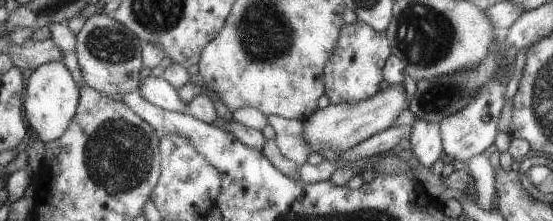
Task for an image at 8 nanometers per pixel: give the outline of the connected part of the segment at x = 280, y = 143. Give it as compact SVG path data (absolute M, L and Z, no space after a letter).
M266 116L266 122L274 132L274 140L280 153L297 164L306 162L310 146L302 139L302 121Z

